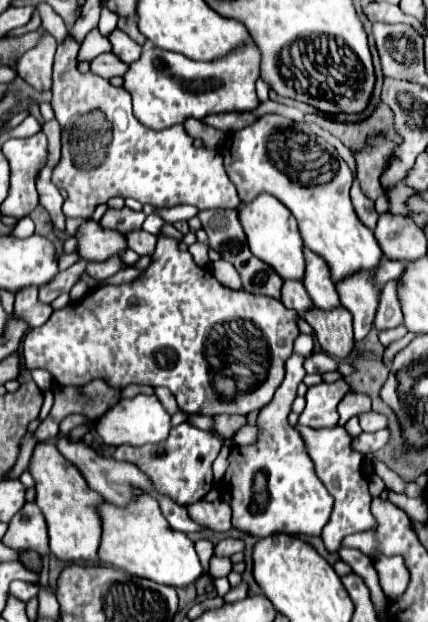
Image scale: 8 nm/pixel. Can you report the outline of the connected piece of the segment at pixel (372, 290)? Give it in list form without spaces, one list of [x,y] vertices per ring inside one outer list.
[[[383,257],[373,271],[357,271],[335,283],[341,305],[353,315],[355,341],[361,341],[369,333],[383,285],[391,279],[397,279],[403,273],[403,267],[405,265],[401,261]]]

